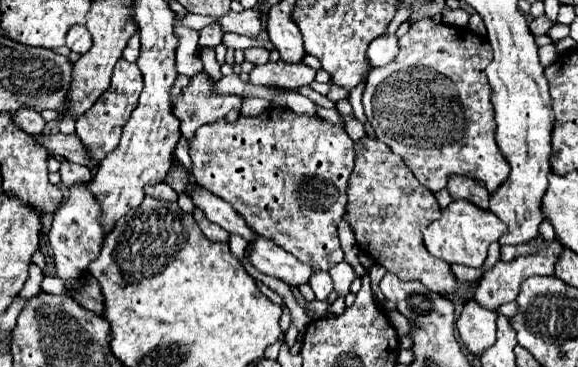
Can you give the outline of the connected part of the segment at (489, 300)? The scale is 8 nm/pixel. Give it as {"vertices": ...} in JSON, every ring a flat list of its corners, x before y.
{"vertices":[[555,240,553,244,543,244,541,250,537,254,531,254,531,256,519,256,511,262,503,262,499,260,489,272,483,274,483,278,479,280,479,286,475,288,475,294,473,294,473,300,477,304,483,304,483,308,495,312,501,304,505,302,513,302,519,294,519,286,523,280,531,278,531,276,551,276,553,274,553,266,557,262,557,256,561,252,561,244]]}

